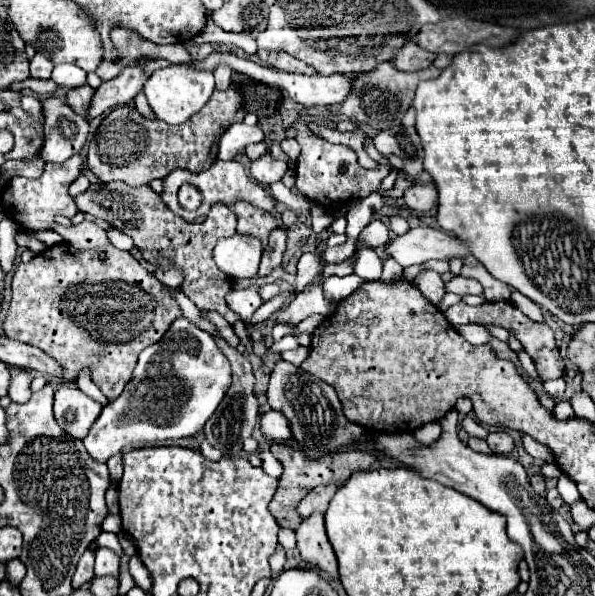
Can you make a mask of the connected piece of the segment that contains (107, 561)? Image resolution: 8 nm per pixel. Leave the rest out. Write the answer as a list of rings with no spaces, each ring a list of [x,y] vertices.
[[[109,548],[95,550],[95,576],[119,576],[119,558]]]

